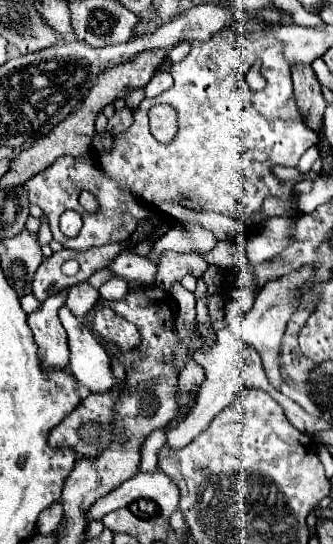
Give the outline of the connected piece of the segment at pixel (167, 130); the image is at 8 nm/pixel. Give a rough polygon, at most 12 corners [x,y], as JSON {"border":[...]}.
{"border":[[167,104],[149,110],[151,134],[171,142],[177,134],[177,112]]}

